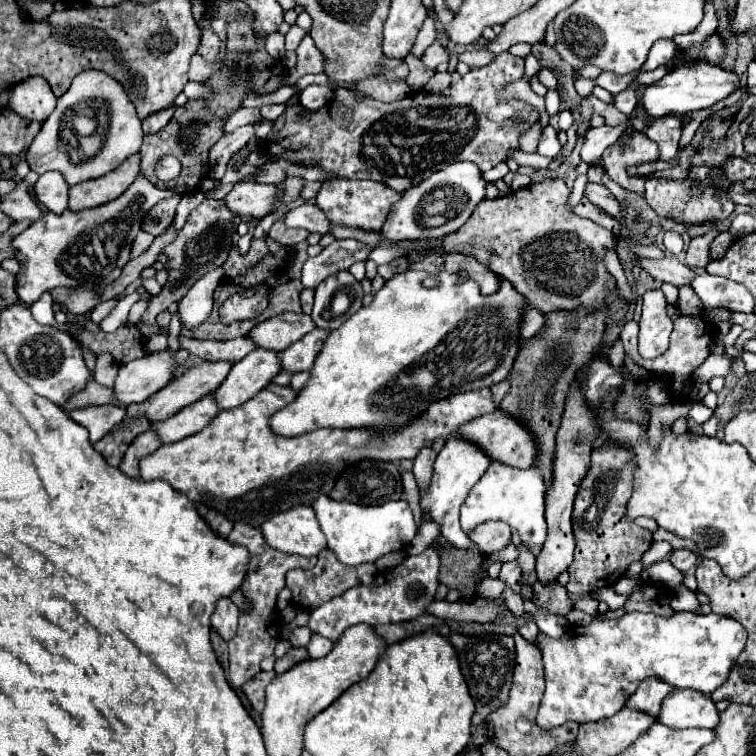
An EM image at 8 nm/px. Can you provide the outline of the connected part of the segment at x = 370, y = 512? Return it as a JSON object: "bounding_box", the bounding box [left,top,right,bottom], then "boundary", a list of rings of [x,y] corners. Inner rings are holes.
{"bounding_box":[313,496,415,566],"boundary":[[[321,496],[313,504],[313,510],[321,524],[321,530],[327,536],[329,548],[347,566],[375,562],[387,552],[403,550],[415,538],[415,520],[405,500],[387,502],[385,506],[357,506],[351,502],[337,502],[329,496]]]}

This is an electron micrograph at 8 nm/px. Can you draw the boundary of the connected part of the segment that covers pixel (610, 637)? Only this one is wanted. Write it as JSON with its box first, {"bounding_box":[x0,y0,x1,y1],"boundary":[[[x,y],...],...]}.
{"bounding_box":[535,612,747,730],"boundary":[[[631,612],[617,620],[605,618],[605,620],[593,620],[589,626],[569,626],[565,636],[557,640],[539,632],[535,642],[543,654],[545,682],[547,682],[537,714],[537,724],[549,730],[569,720],[583,724],[601,718],[611,718],[615,712],[619,712],[625,706],[633,690],[637,690],[637,686],[649,676],[657,676],[677,688],[693,688],[693,690],[701,690],[703,694],[715,692],[723,682],[727,682],[725,678],[729,678],[731,668],[745,650],[747,630],[733,618],[725,618],[715,612],[705,616],[693,612],[677,612],[673,618]]]}

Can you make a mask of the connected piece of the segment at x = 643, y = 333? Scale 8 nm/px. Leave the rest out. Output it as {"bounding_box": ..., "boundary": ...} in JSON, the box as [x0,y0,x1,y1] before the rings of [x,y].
{"bounding_box":[639,290,673,358],"boundary":[[[661,290],[643,294],[643,316],[639,322],[639,352],[643,358],[657,358],[669,348],[673,320],[665,312],[667,300]]]}

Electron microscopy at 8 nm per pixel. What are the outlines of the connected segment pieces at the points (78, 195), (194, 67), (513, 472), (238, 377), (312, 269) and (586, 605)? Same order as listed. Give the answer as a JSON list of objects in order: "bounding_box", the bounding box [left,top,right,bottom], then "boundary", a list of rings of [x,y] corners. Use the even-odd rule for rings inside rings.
[{"bounding_box":[69,154,141,210],"boundary":[[[133,154],[113,172],[71,186],[69,208],[71,210],[83,210],[89,206],[99,206],[99,204],[105,204],[109,200],[115,200],[137,178],[139,166],[141,166],[141,154]]]},{"bounding_box":[188,54,219,82],"boundary":[[[195,54],[190,62],[188,79],[190,81],[204,82],[215,70],[219,69],[219,64],[208,62],[199,54]]]},{"bounding_box":[460,462,547,546],"boundary":[[[491,462],[481,480],[473,486],[460,508],[460,524],[465,533],[489,520],[501,520],[519,534],[521,542],[541,546],[547,536],[545,522],[545,478],[539,468],[513,468],[503,462]]]},{"bounding_box":[215,348,283,408],"boundary":[[[257,348],[241,362],[233,364],[225,382],[215,390],[221,408],[235,408],[253,398],[261,388],[269,386],[283,370],[279,352]]]},{"bounding_box":[301,240,371,288],"boundary":[[[335,240],[333,244],[323,248],[319,256],[307,258],[307,262],[303,264],[301,282],[305,288],[317,288],[327,276],[339,270],[347,270],[353,262],[367,260],[371,250],[371,246],[365,246],[357,240]]]},{"bounding_box":[573,596,597,614],"boundary":[[[591,596],[579,598],[579,600],[573,604],[573,610],[583,610],[583,612],[587,612],[587,614],[595,614],[595,612],[597,612],[597,600],[593,600]]]}]

